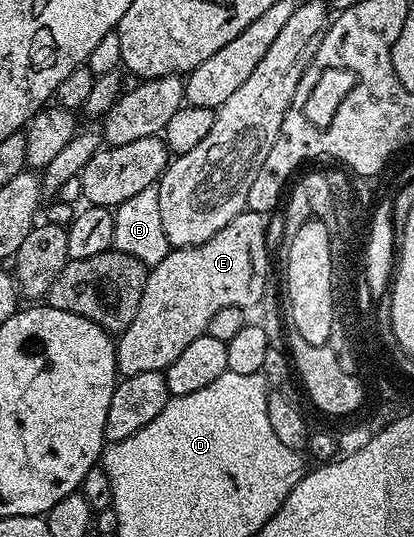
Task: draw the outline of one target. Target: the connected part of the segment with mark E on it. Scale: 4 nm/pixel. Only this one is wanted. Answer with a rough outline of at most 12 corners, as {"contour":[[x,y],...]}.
{"contour":[[245,209],[153,266],[115,340],[121,376],[164,372],[218,309],[255,308],[268,222]]}

